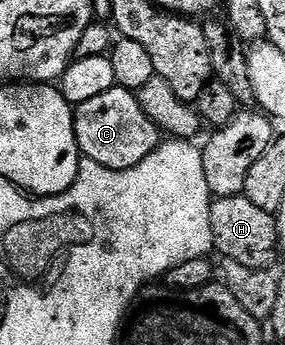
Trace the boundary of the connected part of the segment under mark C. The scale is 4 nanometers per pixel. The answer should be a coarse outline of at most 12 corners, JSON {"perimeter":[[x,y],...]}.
{"perimeter":[[117,86],[74,108],[85,159],[117,172],[164,140]]}

